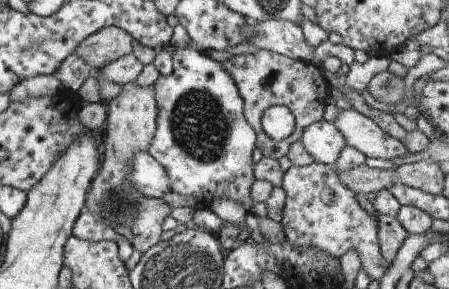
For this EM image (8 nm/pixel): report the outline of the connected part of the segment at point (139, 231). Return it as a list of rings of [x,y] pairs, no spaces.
[[[146,197],[138,208],[138,217],[131,228],[131,244],[135,250],[144,253],[160,241],[163,232],[161,225],[171,211],[172,207],[164,199]]]

